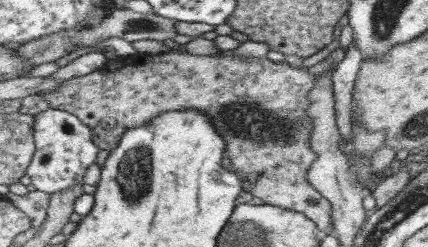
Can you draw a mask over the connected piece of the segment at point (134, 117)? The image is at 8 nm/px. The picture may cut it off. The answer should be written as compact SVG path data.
M187 52L137 54L111 61L109 66L101 71L64 80L53 91L43 92L41 96L49 104L49 108L66 110L90 126L96 143L108 152L118 147L125 131L151 122L159 112L175 111L179 108L197 108L201 112L207 112L213 124L217 124L217 132L225 136L227 146L224 148L224 156L231 160L233 173L251 180L255 174L255 188L250 193L252 196L260 198L264 204L305 215L317 230L329 230L332 228L330 204L305 180L308 168L315 160L314 152L308 143L312 124L306 115L306 106L310 101L309 89L316 79L316 74L311 75L305 69L293 69L284 61L273 63L265 57L222 57L219 54L193 55Z

